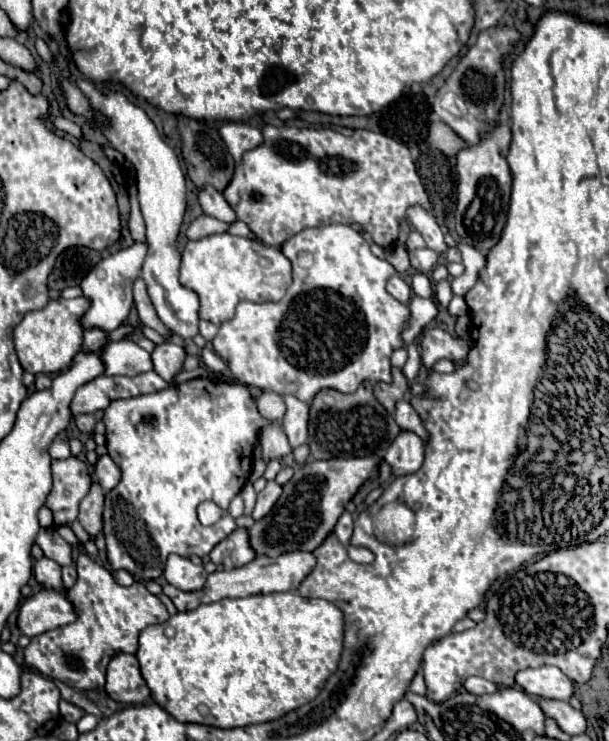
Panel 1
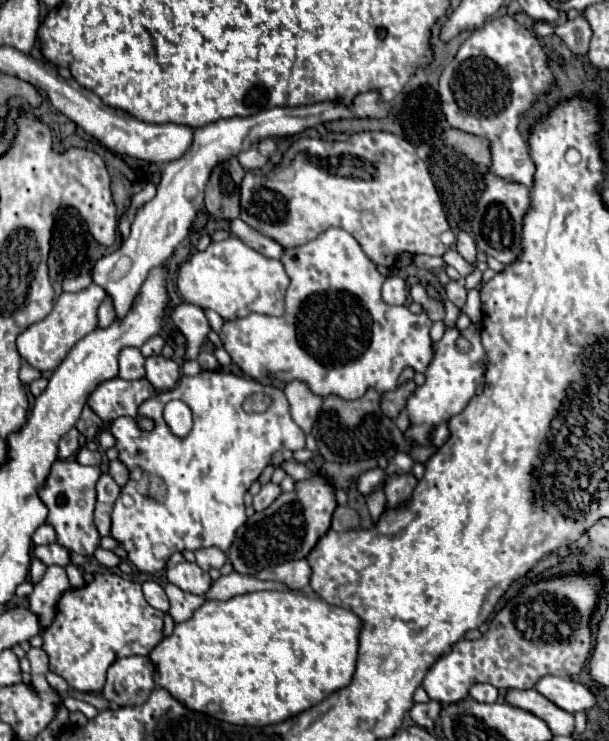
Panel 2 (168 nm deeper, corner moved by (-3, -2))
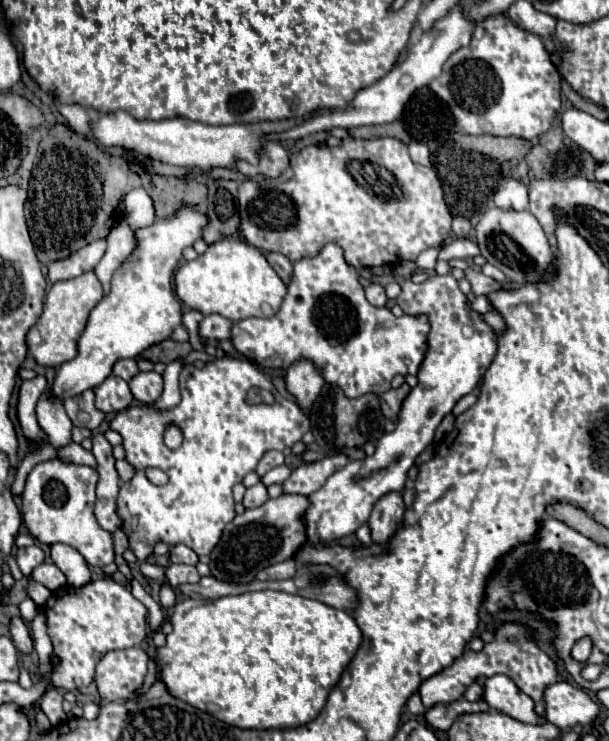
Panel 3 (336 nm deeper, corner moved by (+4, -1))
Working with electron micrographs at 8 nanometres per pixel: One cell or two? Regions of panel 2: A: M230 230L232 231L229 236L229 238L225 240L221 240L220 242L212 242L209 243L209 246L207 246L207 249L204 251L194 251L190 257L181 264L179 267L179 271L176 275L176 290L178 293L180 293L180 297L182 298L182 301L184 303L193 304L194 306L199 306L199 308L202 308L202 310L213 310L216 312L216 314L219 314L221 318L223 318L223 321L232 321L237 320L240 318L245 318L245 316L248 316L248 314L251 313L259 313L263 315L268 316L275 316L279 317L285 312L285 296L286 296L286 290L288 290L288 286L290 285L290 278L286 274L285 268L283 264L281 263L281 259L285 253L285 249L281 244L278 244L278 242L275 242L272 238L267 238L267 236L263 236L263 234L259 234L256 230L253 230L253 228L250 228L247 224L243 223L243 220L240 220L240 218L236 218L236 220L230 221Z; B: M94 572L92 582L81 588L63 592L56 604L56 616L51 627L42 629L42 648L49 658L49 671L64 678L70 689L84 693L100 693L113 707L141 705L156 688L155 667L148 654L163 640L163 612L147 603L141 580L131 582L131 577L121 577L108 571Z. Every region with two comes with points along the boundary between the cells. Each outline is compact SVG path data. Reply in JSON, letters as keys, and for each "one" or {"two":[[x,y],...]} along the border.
{"A":{"two":[[232,235],[236,235],[256,251],[279,261]]},"B":{"two":[[147,655],[120,656],[106,670],[101,693]]}}

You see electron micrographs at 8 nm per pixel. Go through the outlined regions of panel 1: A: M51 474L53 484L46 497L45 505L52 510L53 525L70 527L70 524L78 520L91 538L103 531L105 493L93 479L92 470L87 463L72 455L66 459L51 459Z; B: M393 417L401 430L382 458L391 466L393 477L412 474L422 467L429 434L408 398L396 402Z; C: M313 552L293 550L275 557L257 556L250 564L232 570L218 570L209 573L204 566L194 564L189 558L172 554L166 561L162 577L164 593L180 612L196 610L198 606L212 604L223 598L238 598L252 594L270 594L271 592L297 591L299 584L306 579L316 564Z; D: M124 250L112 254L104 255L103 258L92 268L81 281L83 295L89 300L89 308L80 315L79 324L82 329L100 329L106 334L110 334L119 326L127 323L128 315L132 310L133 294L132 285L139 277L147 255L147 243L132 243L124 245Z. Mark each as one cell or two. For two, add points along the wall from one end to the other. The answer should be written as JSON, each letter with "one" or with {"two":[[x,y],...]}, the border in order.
{"A":{"two":[[94,480],[78,504],[77,519]]},"B":{"two":[[401,429],[409,429],[426,441]]},"C":{"two":[[209,573],[203,586],[192,591],[185,591],[169,582],[163,582]]},"D":"one"}

